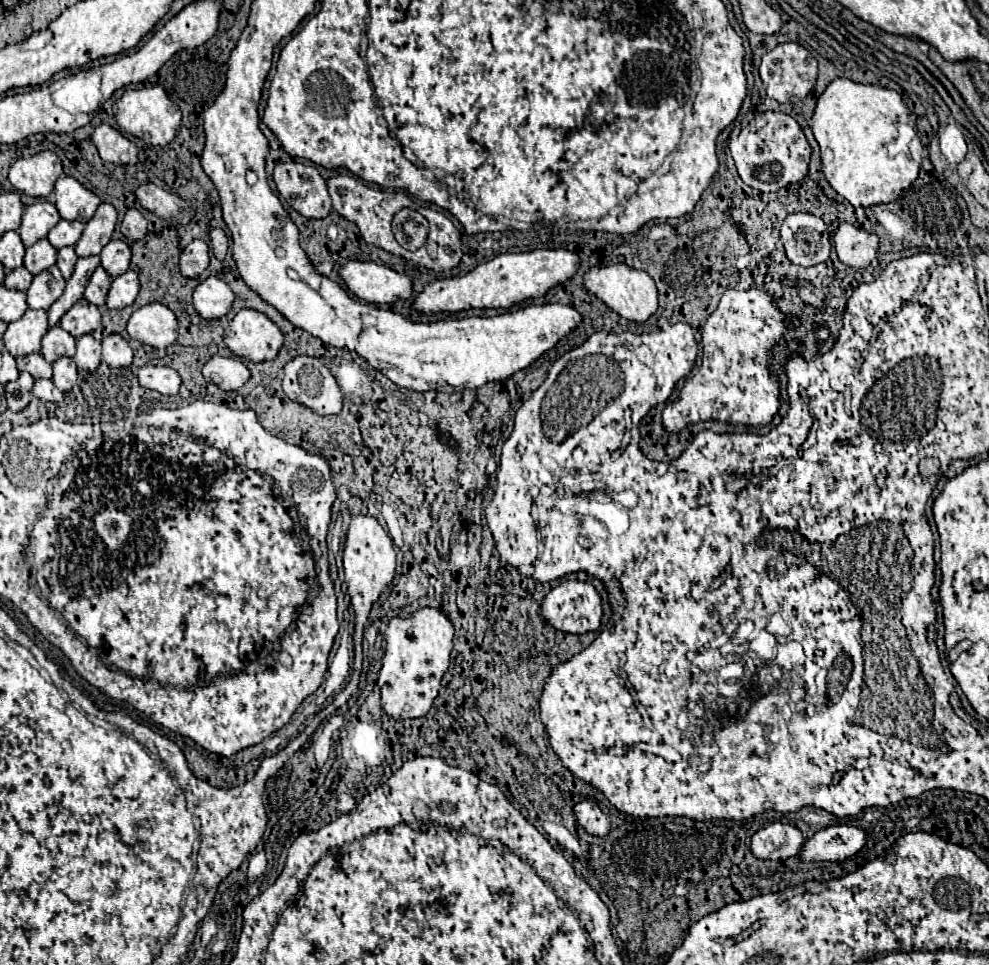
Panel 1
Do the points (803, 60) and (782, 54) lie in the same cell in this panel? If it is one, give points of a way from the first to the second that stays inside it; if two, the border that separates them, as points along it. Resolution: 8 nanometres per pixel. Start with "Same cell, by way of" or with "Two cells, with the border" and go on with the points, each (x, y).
Same cell, by way of (792, 51)

